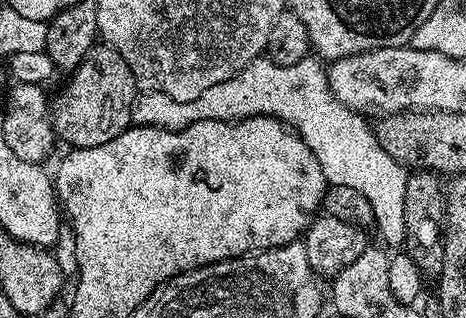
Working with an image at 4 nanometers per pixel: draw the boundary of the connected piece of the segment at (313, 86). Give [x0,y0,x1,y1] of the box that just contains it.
[131,55,409,246]

